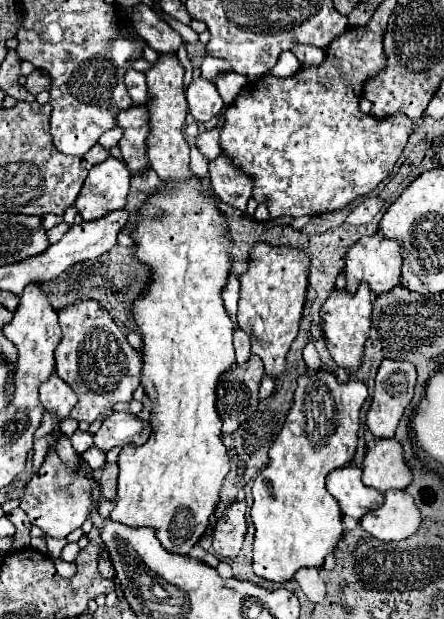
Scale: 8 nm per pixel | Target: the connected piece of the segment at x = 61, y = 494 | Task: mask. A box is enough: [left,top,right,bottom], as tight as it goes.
[20,447,92,537]

